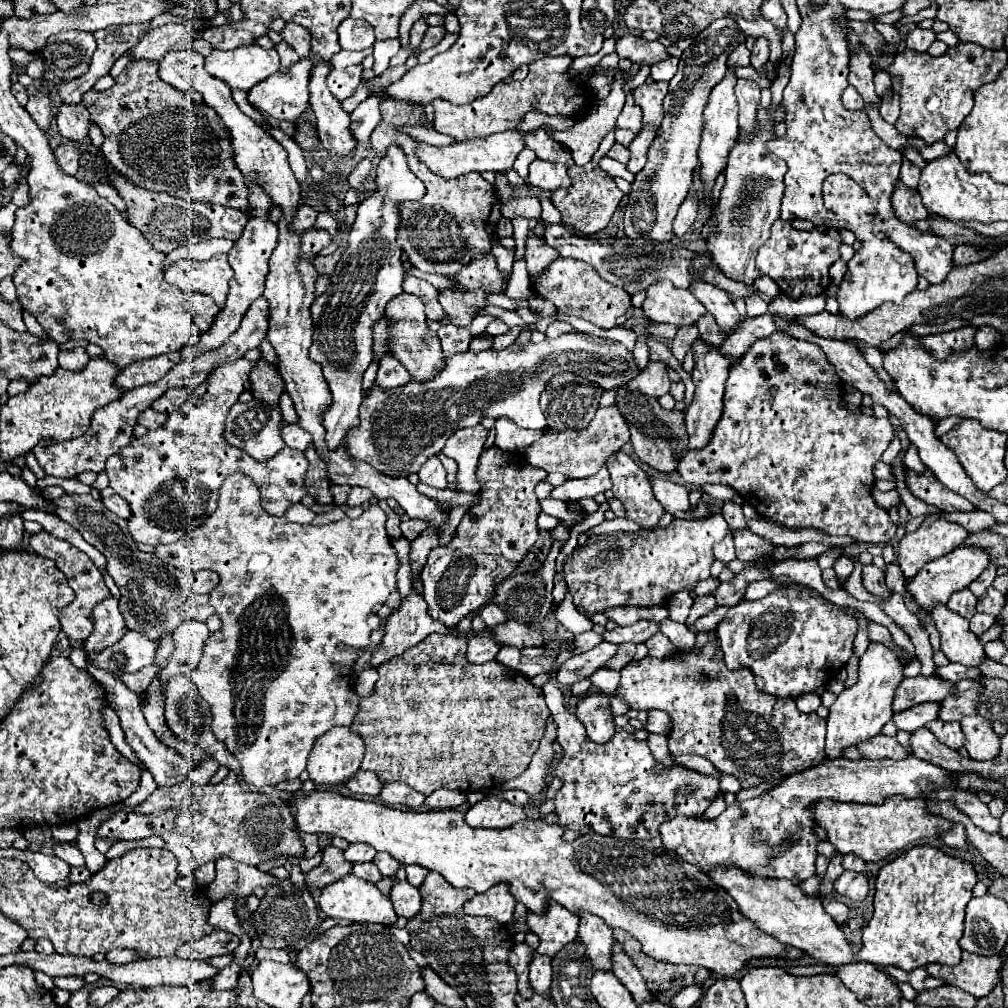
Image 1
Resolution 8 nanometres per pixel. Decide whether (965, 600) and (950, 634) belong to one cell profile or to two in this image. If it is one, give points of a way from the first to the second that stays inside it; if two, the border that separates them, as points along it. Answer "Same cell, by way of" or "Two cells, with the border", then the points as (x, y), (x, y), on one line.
Two cells, with the border (946, 605), (951, 611), (954, 611), (955, 613), (961, 615), (961, 617), (965, 617), (965, 619), (969, 620)

